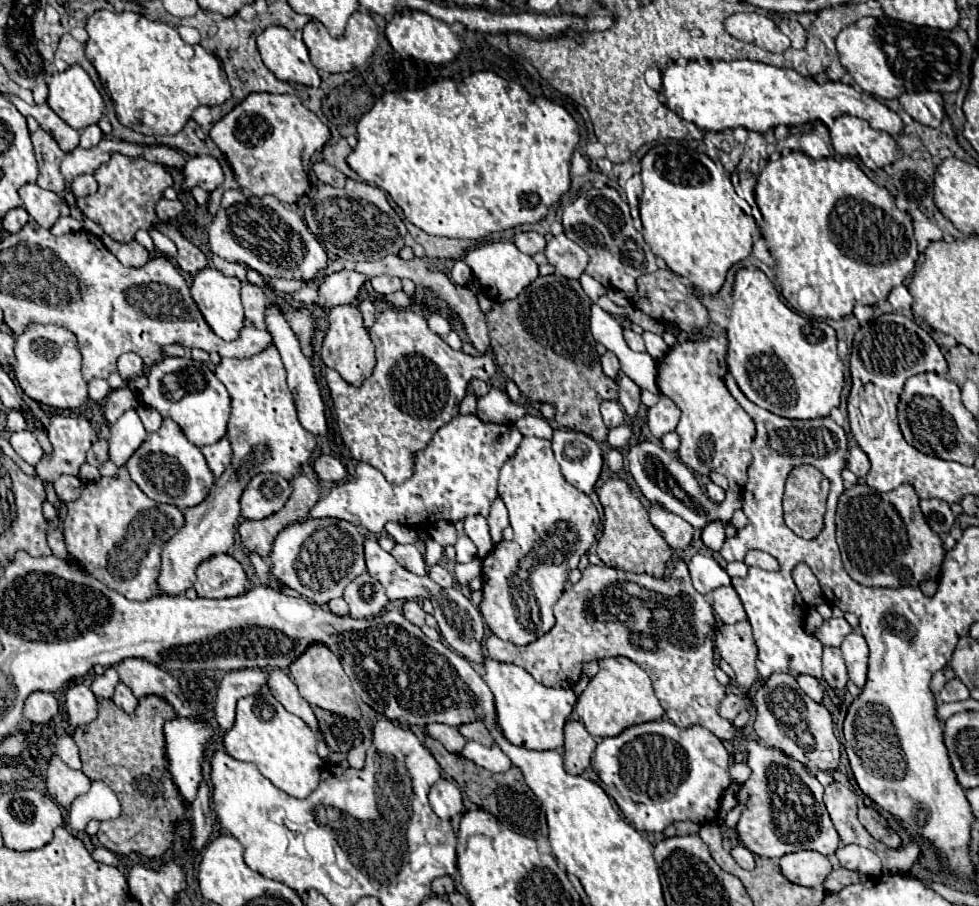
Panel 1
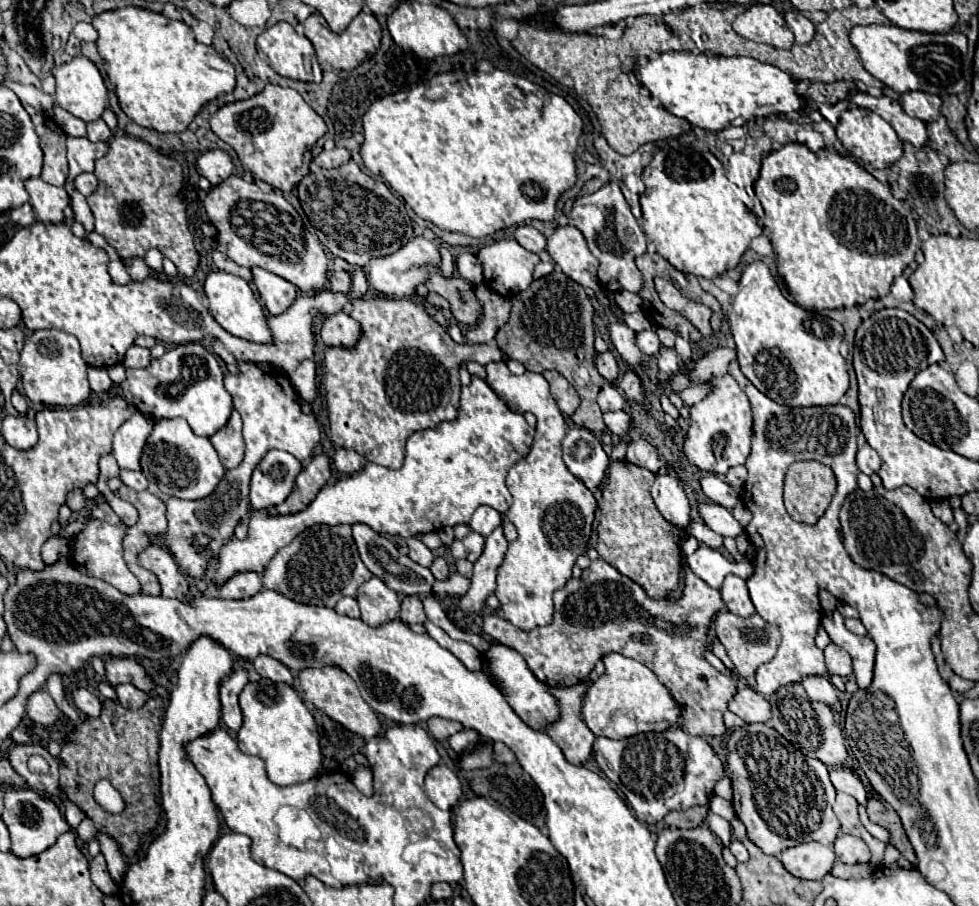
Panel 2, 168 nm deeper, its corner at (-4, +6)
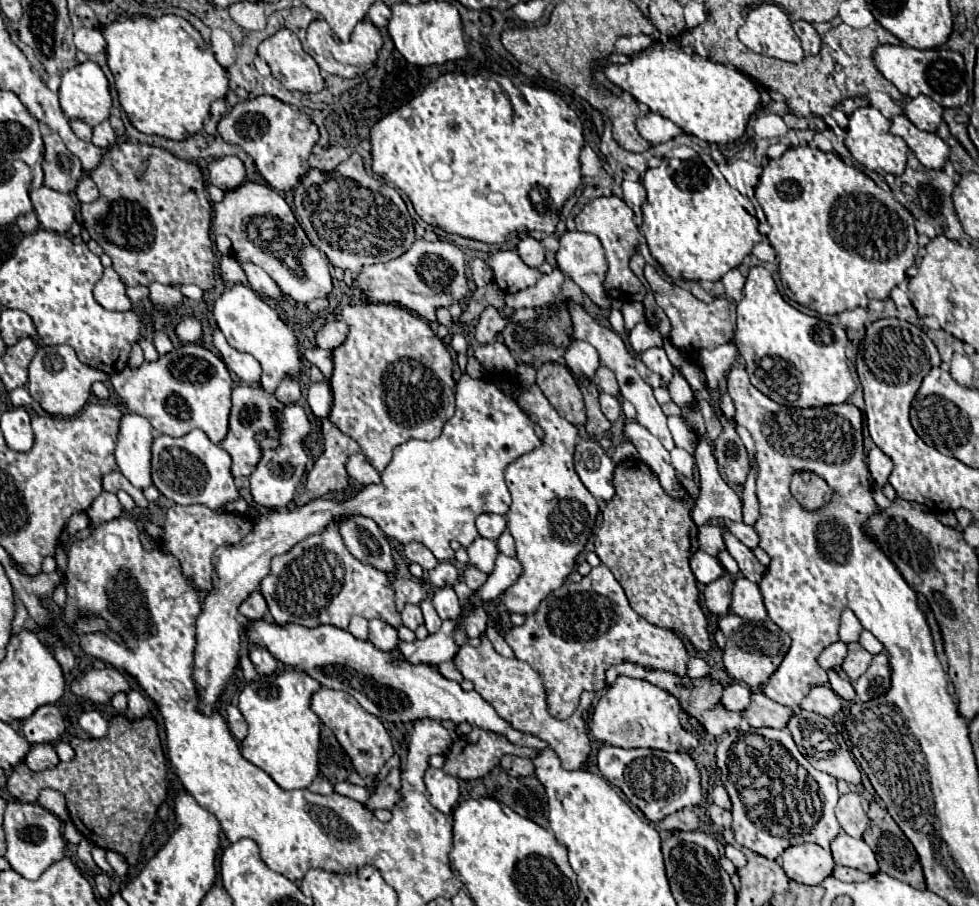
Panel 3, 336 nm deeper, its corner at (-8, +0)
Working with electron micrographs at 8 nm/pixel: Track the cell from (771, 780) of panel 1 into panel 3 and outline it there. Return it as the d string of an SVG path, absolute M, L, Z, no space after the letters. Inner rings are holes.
M745 722L739 730L731 730L717 746L717 768L721 774L721 782L733 804L733 824L731 830L735 834L737 844L757 852L763 858L775 860L783 854L785 848L815 842L829 848L831 840L841 832L841 826L835 818L835 806L839 800L837 780L825 772L815 770L795 746L789 730L775 728L751 728Z

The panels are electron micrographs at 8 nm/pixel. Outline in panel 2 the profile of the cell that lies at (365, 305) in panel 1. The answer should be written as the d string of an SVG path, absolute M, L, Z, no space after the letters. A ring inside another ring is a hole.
M355 270L353 272L353 284L351 284L351 296L353 298L363 298L367 294L367 278L363 270Z

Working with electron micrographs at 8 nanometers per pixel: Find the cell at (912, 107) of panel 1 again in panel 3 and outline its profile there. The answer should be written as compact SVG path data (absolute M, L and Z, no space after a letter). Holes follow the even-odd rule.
M917 96L907 100L905 104L905 116L919 128L925 132L937 132L939 124L941 124L941 112L943 108L931 100L929 96Z

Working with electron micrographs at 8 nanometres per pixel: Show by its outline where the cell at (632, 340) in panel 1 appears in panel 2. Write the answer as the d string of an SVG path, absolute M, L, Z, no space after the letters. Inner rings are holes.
M645 330L645 332L637 334L637 346L641 348L643 354L657 356L659 348L661 348L661 342L659 342L659 338L657 338L657 334L653 330Z

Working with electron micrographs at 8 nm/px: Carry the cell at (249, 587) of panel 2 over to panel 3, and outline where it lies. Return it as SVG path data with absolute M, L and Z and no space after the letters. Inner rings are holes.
M253 592L253 594L239 606L239 612L241 612L247 620L265 618L265 616L267 616L267 604L265 604L265 598L261 596L261 592Z

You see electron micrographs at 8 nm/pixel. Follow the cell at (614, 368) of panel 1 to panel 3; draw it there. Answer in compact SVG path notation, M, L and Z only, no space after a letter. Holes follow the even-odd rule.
M599 368L599 370L595 372L595 376L593 376L593 382L599 386L601 392L607 392L607 394L611 394L611 396L615 396L615 398L621 398L617 378L615 378L615 374L613 374L609 368Z

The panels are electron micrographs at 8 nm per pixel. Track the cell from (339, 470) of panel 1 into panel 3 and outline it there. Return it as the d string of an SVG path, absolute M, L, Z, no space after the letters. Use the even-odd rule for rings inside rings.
M361 452L359 454L353 454L347 460L347 472L349 472L351 478L355 478L363 486L379 484L381 482L381 474L367 462L367 458Z

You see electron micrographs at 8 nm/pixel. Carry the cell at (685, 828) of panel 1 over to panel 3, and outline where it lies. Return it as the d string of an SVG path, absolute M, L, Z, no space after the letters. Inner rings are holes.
M689 808L677 810L675 814L669 814L659 822L659 828L663 830L697 830L697 826L699 826L699 818Z

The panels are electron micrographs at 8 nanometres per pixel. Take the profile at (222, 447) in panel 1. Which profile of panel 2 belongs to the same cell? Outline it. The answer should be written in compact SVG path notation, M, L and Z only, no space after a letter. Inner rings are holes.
M233 410L227 426L221 428L217 434L213 434L209 440L211 440L213 448L217 450L221 464L227 470L235 468L243 460L243 452L245 452L245 442L243 442L243 436L241 436L239 412Z

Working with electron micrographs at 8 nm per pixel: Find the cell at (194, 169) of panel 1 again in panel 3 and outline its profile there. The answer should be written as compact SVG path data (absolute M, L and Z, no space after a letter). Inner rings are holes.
M237 156L219 158L209 164L209 182L229 192L245 182L245 166Z

